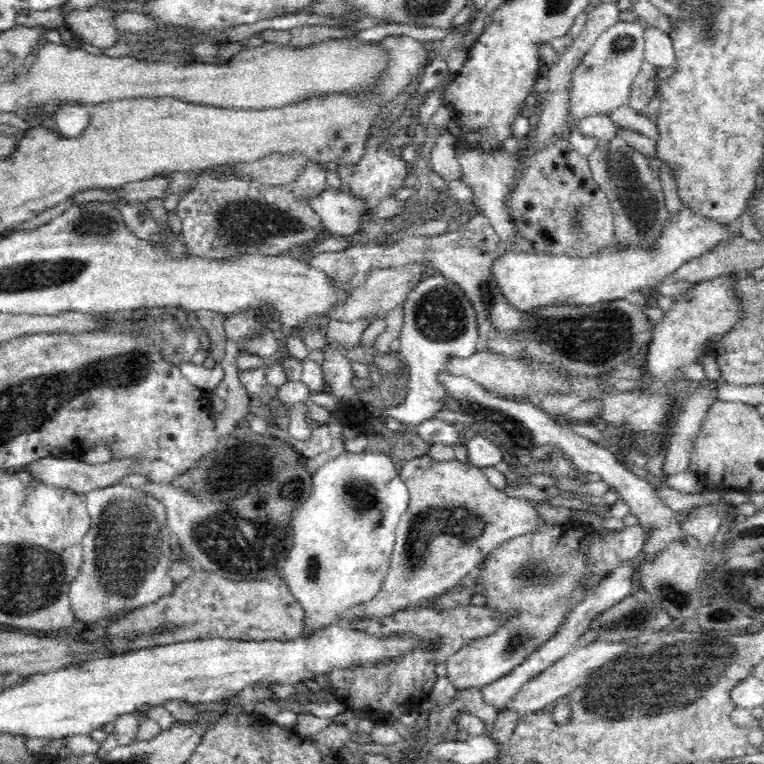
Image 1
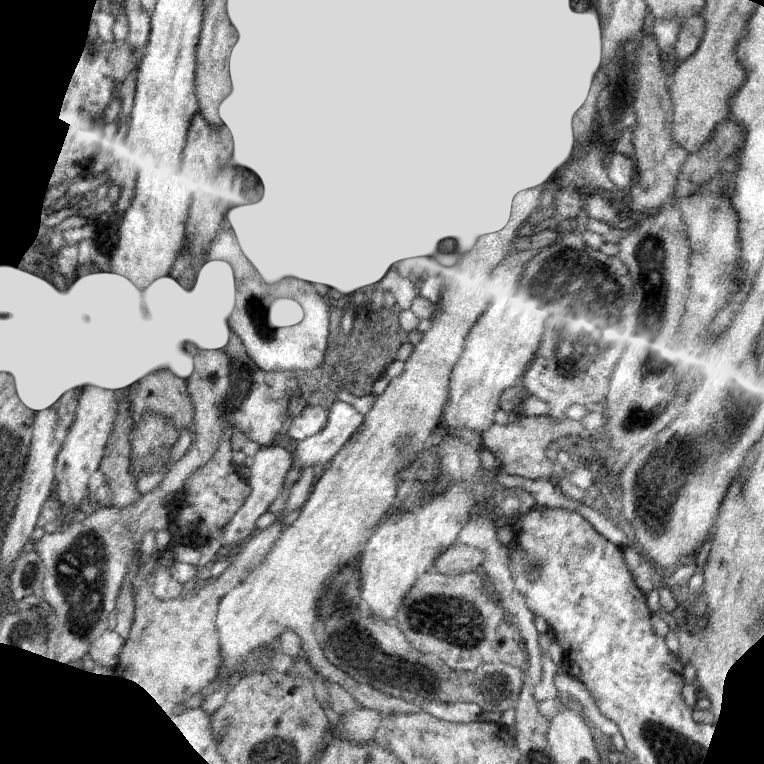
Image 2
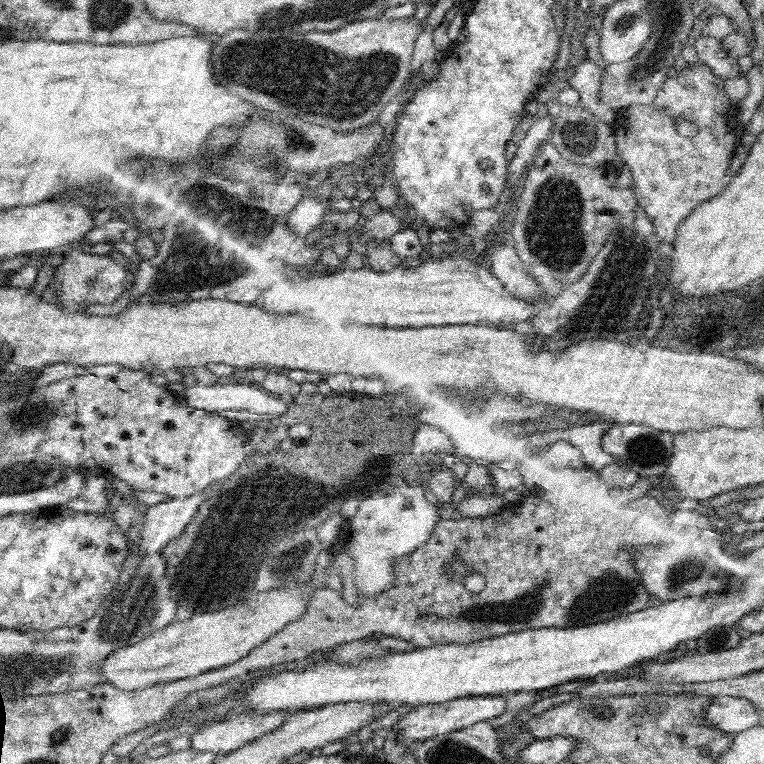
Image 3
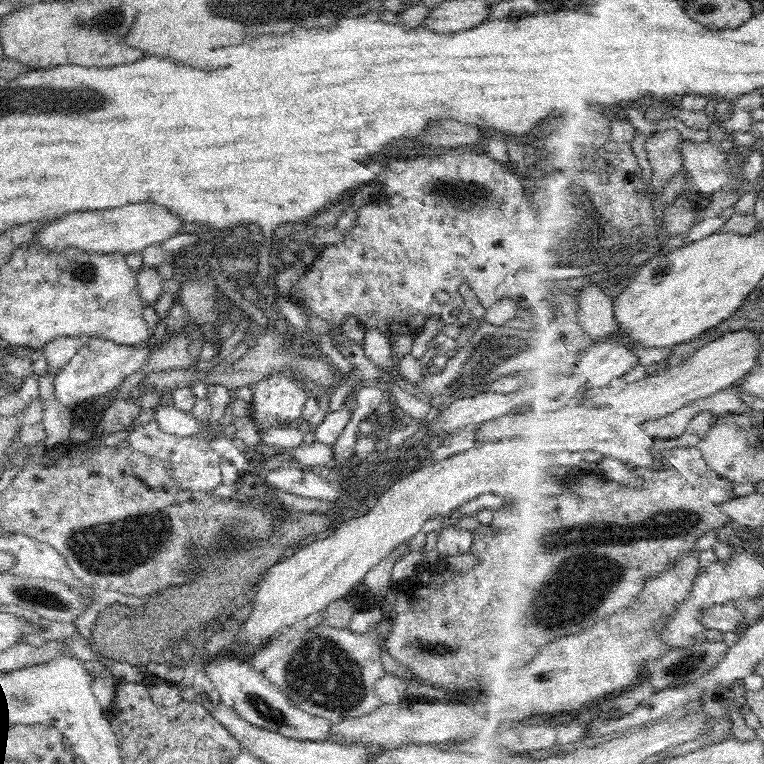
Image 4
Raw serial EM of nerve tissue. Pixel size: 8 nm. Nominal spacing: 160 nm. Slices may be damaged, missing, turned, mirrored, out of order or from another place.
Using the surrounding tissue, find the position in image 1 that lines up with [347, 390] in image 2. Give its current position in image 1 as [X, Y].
[394, 418]

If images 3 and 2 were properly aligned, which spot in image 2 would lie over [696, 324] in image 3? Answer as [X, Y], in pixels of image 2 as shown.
[290, 693]

